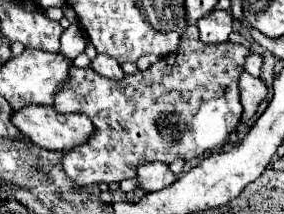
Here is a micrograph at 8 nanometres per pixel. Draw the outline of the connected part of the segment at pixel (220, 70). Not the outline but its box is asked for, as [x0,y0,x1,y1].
[54,25,248,187]

